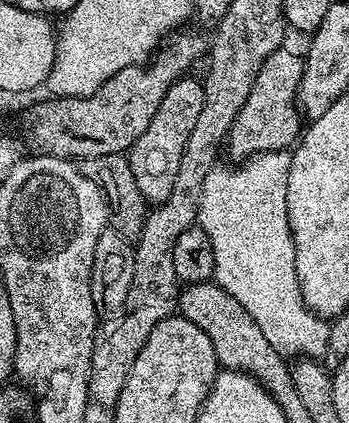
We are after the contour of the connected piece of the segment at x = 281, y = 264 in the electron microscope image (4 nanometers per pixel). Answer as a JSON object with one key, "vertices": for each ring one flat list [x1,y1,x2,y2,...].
{"vertices":[[268,150,265,154,254,154,253,157,244,159,240,164,233,164,233,167,221,166,222,164,214,165,213,170,207,172,207,181,203,184,203,196,199,200,196,225,201,226,203,232,207,232,207,240,211,240,211,249,215,251,213,278,217,285,225,289,231,296,235,296,235,300,239,300,239,304,243,304,243,308,247,308,251,320,255,320,255,324,259,324,259,329,267,339,267,344,271,344,271,348,275,348,283,356,293,354,292,356,321,360,324,359,327,352,329,322,321,318,315,311,307,308,307,304,303,300,303,292,299,288,299,276,295,272,295,240,287,216,287,172,291,172,292,163,293,155,289,150]]}

